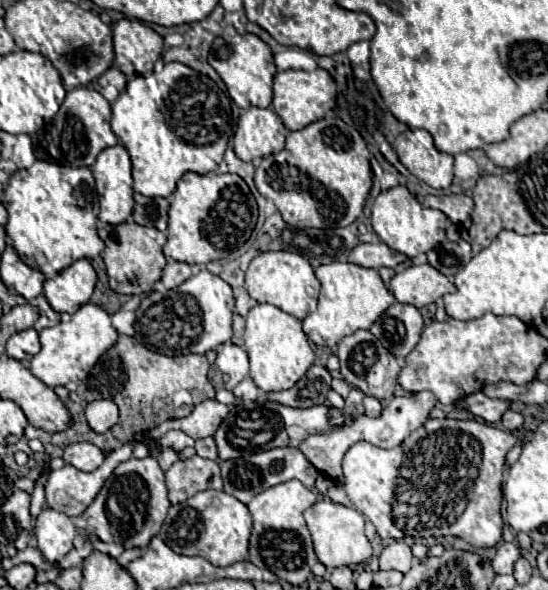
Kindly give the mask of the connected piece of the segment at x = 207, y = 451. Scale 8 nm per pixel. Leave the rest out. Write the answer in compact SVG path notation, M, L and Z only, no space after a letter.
M201 438L201 440L195 440L195 450L201 458L209 458L209 460L219 460L217 458L217 446L215 446L215 440L213 438Z

